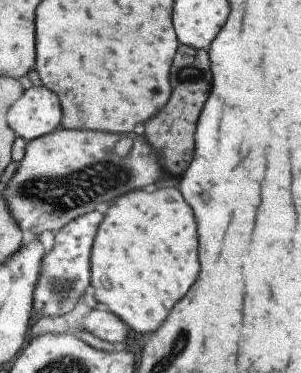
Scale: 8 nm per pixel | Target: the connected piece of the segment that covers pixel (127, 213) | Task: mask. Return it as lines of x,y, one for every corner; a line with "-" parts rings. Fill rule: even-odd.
159,188
153,192
137,190
119,196
99,222
89,256
89,282
98,307
115,314
135,334
155,332
167,318
173,304
185,296
199,274
197,234
191,210
177,188

